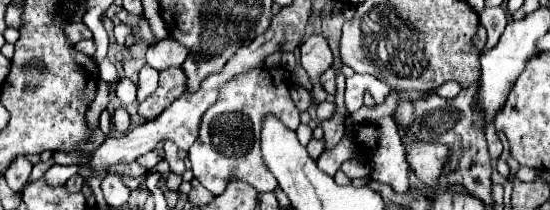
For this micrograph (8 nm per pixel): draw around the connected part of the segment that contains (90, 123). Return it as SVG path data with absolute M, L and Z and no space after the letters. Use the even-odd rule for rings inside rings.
M99 82L97 92L95 92L95 98L93 98L93 102L89 104L87 114L85 114L85 120L87 120L87 128L89 128L89 130L95 130L95 128L97 128L97 124L99 124L97 118L99 118L99 114L105 110L107 102L109 102L109 86L107 86L107 82Z

